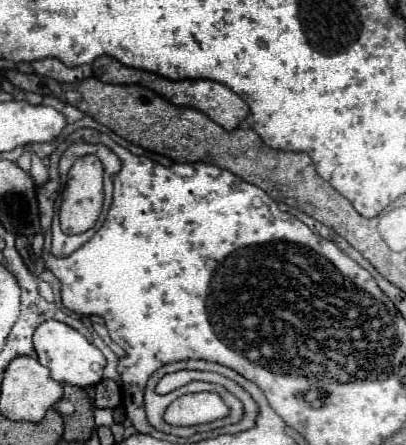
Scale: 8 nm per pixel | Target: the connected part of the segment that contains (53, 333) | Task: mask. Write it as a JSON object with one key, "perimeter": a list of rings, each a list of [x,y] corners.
{"perimeter":[[[46,320],[36,328],[34,332],[34,350],[38,354],[38,362],[46,366],[52,374],[52,378],[60,384],[72,384],[80,388],[96,386],[102,380],[102,372],[106,366],[104,354],[86,340],[78,330],[70,328],[68,324],[62,324],[58,320]]]}

